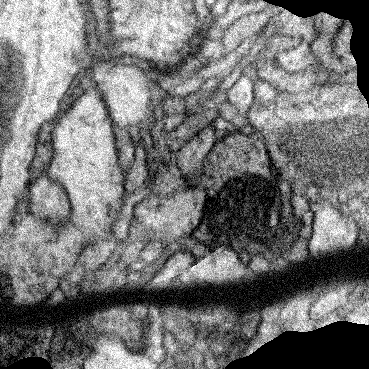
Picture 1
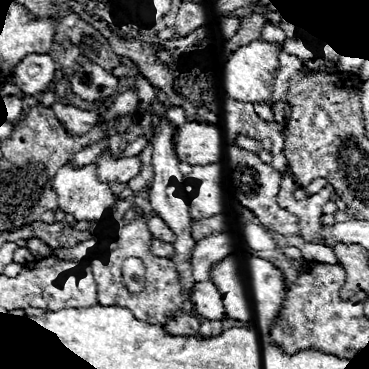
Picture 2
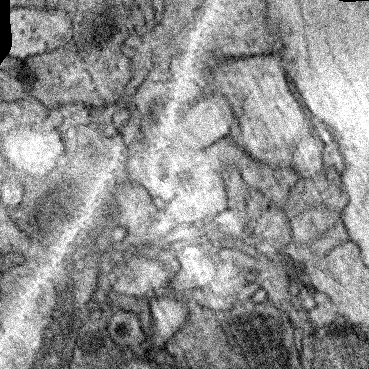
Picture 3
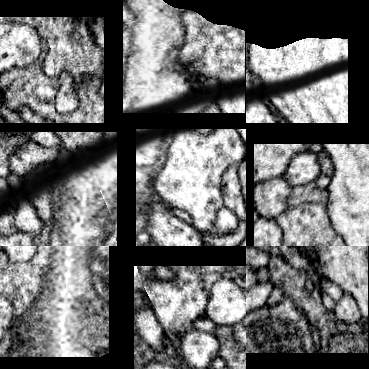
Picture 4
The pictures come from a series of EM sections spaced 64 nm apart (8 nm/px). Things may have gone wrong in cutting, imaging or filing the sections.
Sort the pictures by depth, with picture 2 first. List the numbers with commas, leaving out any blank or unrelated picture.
2, 3, 4, 1

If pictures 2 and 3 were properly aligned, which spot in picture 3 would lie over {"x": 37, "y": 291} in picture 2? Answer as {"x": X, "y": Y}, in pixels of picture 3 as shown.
{"x": 364, "y": 295}

